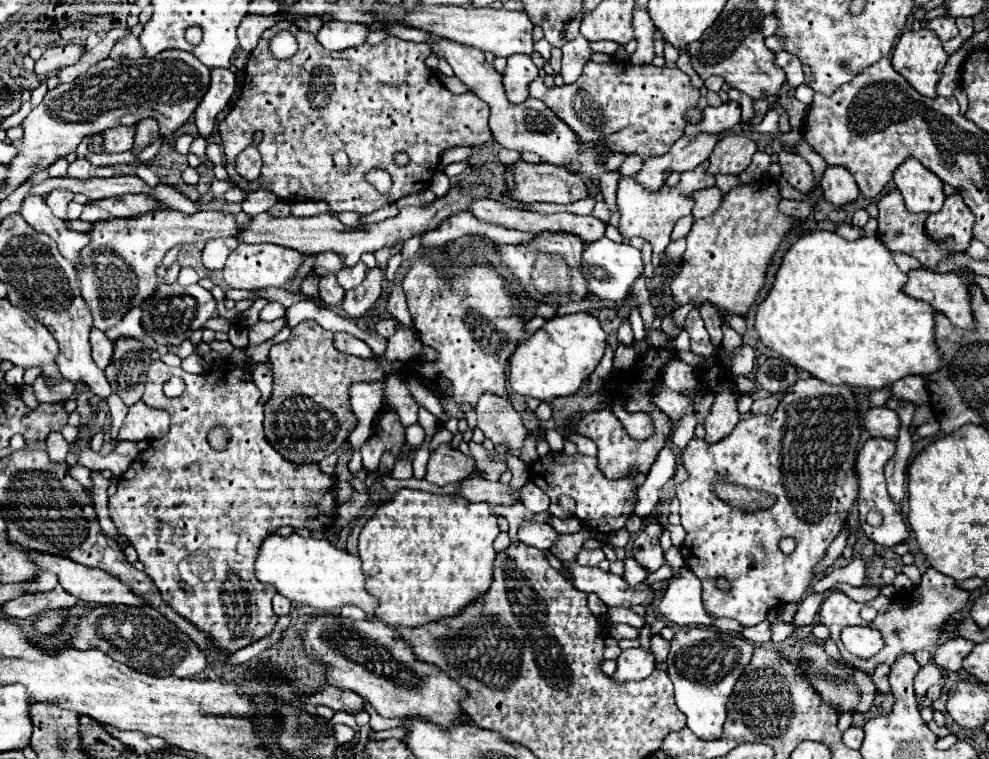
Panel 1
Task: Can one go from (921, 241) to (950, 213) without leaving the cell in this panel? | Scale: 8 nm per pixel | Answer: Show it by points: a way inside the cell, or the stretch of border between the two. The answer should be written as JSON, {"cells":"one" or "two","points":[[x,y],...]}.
{"cells":"two","points":[[927,214],[925,226],[928,235],[936,241],[945,241],[948,237],[953,237],[953,242],[955,242],[954,252],[956,253]]}

